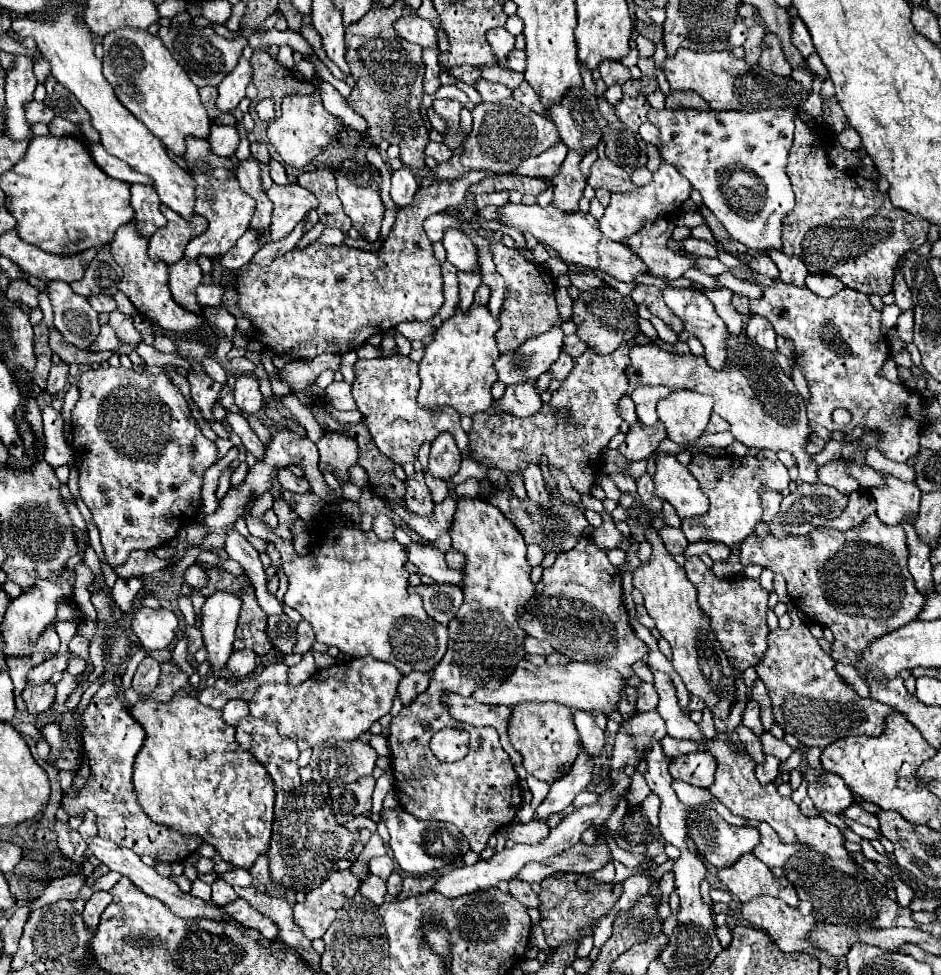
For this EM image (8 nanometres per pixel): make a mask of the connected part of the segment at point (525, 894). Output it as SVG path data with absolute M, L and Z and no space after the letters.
M511 881L511 895L521 901L525 907L535 907L539 909L539 901L537 901L537 893L531 889L531 885L525 885L523 881Z

